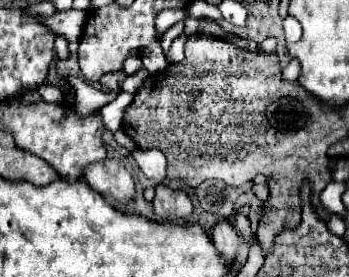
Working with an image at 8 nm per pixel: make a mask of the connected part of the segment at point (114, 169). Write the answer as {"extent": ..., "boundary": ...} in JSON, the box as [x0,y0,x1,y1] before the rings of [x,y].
{"extent":[85,160,135,204],"boundary":[[[117,160],[89,164],[85,170],[85,180],[95,192],[105,198],[111,198],[113,202],[129,204],[135,198],[133,176]]]}

